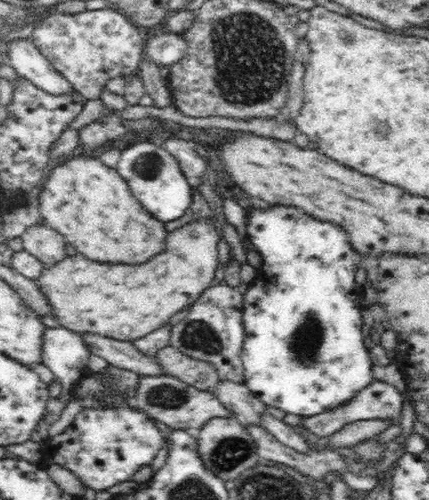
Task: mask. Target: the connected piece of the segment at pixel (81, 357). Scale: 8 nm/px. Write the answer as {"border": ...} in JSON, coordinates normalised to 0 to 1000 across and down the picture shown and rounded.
{"border":[[[105,654],[96,670],[98,690],[91,718],[126,752],[145,760],[140,790],[117,802],[117,826],[107,826],[110,848],[140,834],[142,822],[166,802],[166,770],[177,766],[212,706],[177,664],[154,654]]]}

